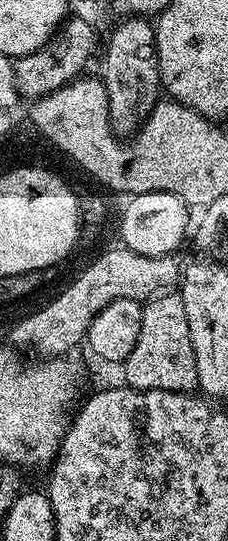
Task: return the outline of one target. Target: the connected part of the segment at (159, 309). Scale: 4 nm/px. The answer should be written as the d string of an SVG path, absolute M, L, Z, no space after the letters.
M164 292L144 305L141 336L137 336L137 344L122 362L121 370L122 381L134 390L172 390L186 394L198 387L197 356L193 352L193 340L189 338L185 304L178 293Z

